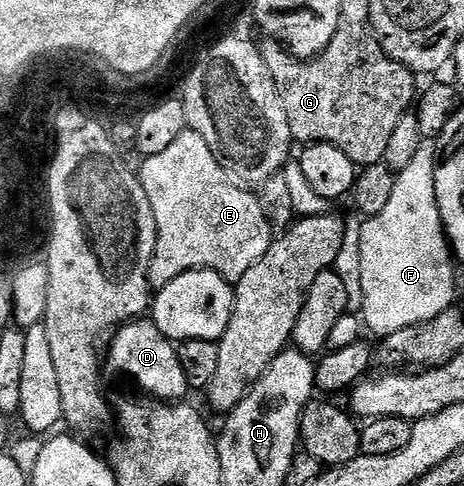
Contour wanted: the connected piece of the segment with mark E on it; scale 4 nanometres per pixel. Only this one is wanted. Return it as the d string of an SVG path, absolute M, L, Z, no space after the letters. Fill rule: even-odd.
M186 130L182 134L178 134L178 139L167 150L162 150L162 154L143 157L142 163L144 165L138 168L138 175L146 190L146 198L150 198L150 210L154 210L154 222L156 223L156 254L150 262L148 271L148 282L153 289L165 288L167 284L174 282L174 278L187 272L217 272L223 280L235 282L242 278L242 274L246 274L246 270L250 270L250 266L254 266L254 262L258 262L258 258L262 258L262 254L266 254L266 250L270 250L274 239L274 229L262 212L259 195L229 176L228 171L218 162L218 158L214 158L210 146L206 146L206 138L202 138L202 134Z

